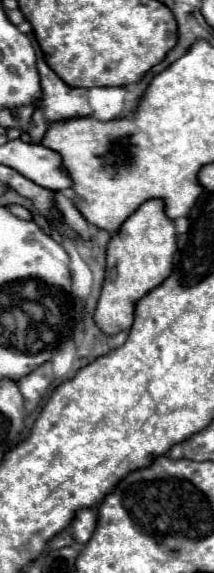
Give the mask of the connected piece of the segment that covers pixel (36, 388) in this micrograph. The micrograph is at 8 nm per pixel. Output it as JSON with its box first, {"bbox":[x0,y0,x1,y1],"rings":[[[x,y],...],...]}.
{"bbox":[17,362,53,412],"rings":[[[45,362],[41,364],[39,368],[35,368],[31,374],[23,376],[17,386],[25,398],[25,408],[27,412],[33,412],[39,402],[41,402],[41,396],[45,394],[45,390],[51,386],[53,382],[53,368],[51,368],[51,362]]]}

